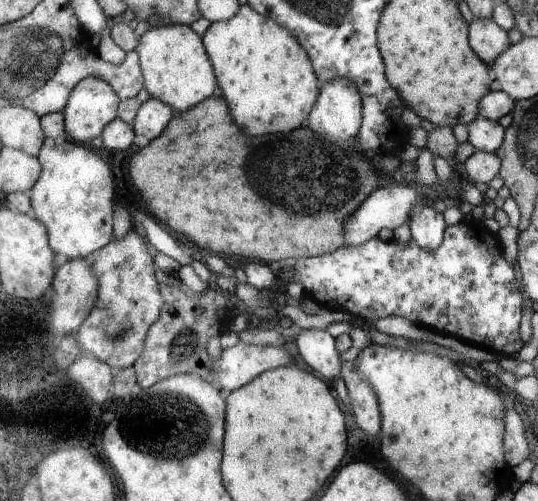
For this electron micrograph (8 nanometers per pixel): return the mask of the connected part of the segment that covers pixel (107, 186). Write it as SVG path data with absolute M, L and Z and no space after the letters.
M70 138L57 142L52 147L43 145L37 157L42 162L42 174L29 194L30 202L36 218L46 224L47 231L50 232L50 246L54 252L64 260L74 260L87 257L89 253L106 246L112 240L111 219L116 210L113 207L115 183L107 163L93 149Z

